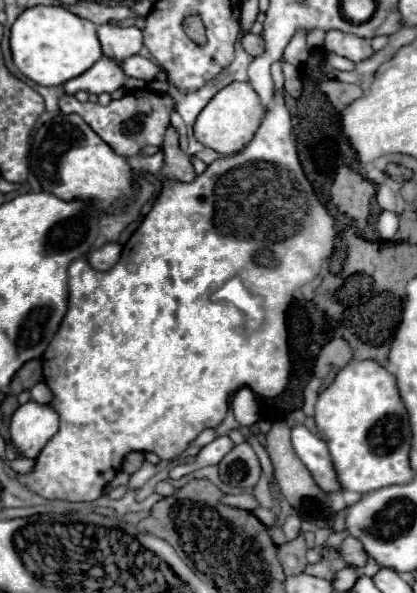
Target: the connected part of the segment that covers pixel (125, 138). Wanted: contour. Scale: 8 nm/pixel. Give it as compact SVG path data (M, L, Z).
M152 89L130 91L122 99L116 99L114 103L108 103L108 105L80 103L72 95L62 95L58 105L60 105L62 113L80 115L100 135L100 139L106 141L122 157L138 155L138 151L144 145L160 147L164 141L164 135L170 127L170 115L176 109L174 97L170 97L168 93L154 93Z

